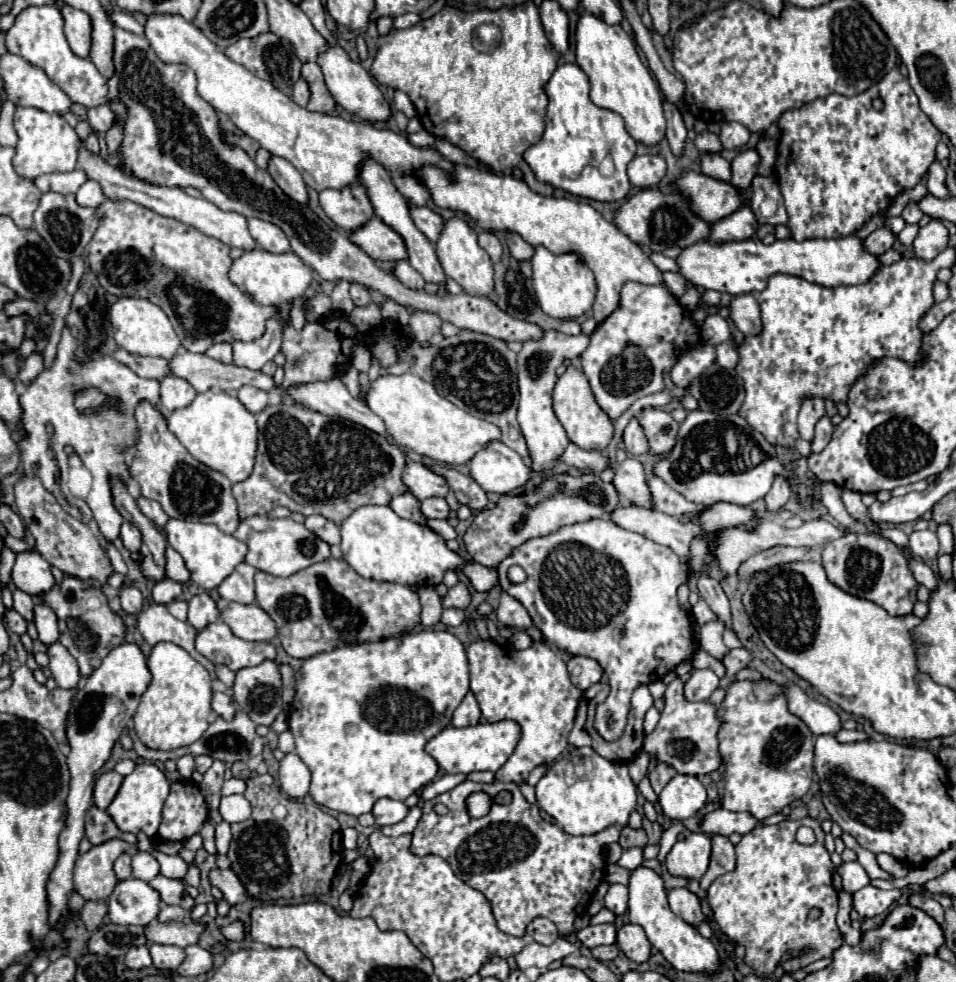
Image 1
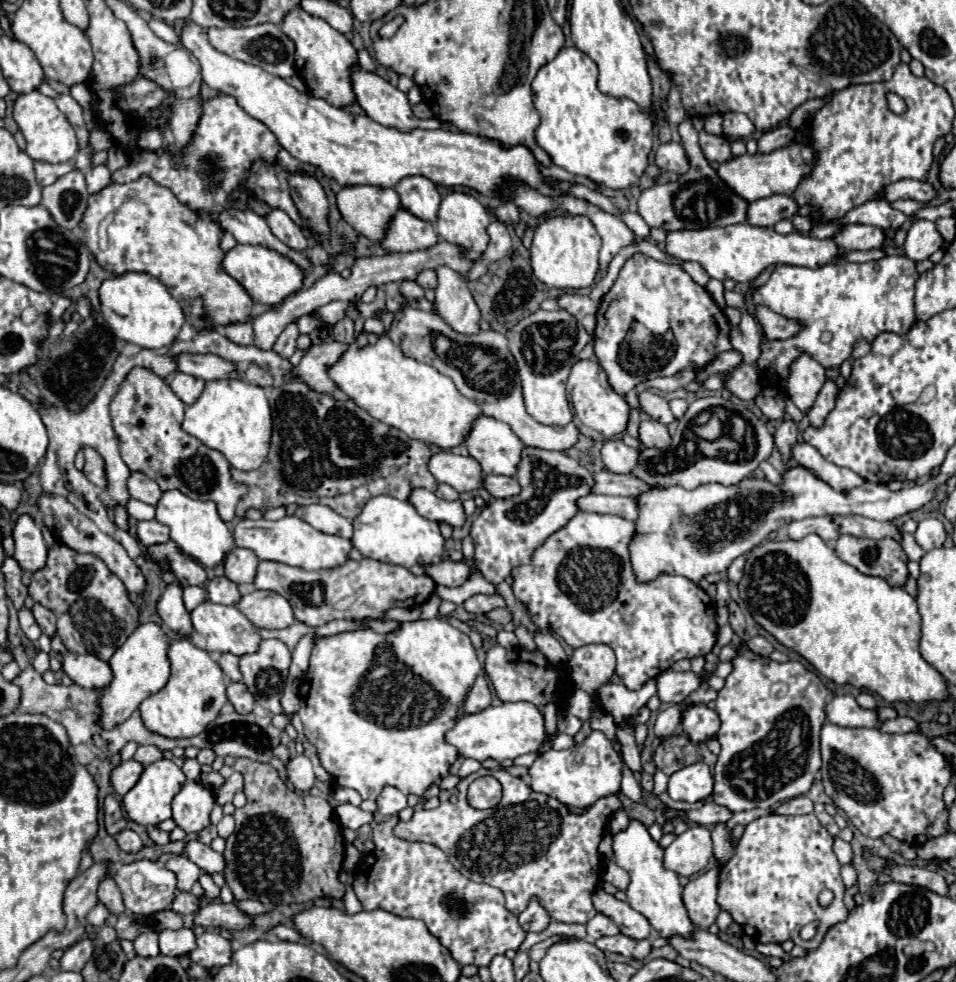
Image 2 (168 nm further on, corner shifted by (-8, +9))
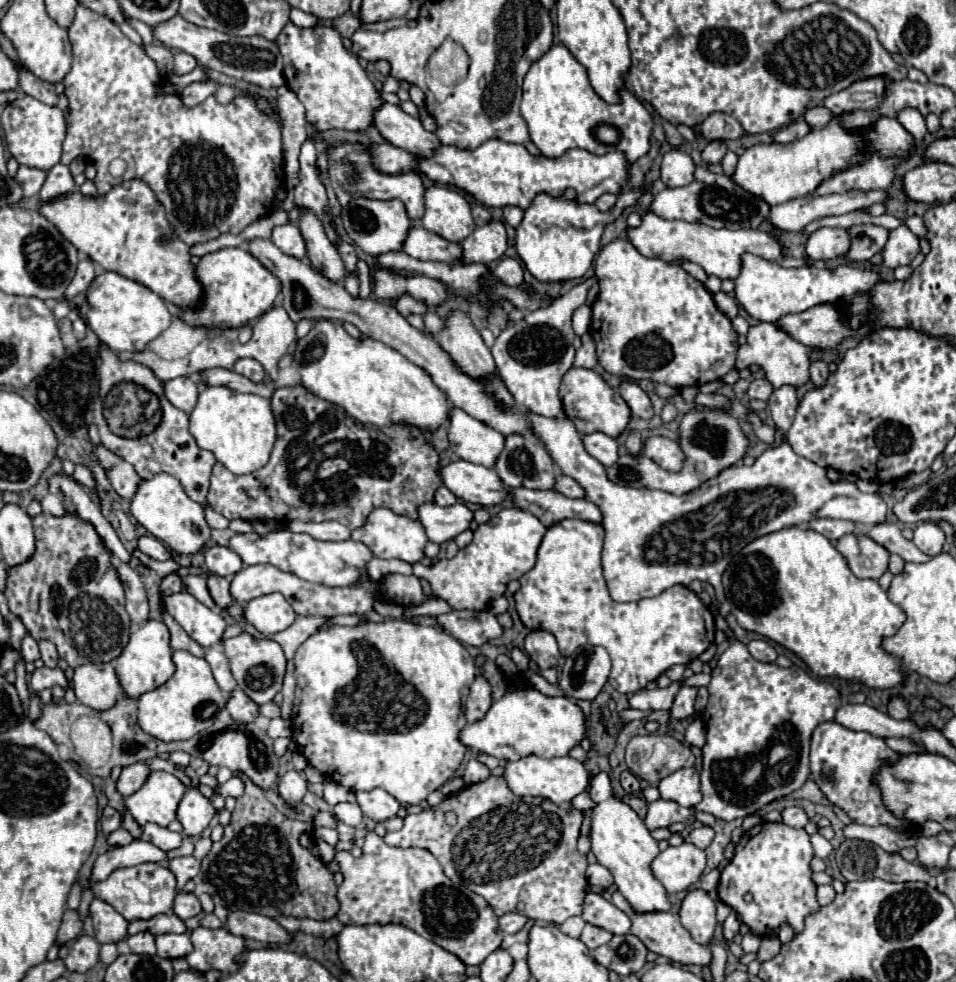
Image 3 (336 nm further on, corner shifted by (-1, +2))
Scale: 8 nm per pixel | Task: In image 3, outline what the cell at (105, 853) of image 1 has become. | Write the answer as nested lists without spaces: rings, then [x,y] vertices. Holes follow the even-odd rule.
[[[93,900],[89,906],[89,914],[95,926],[97,942],[119,942],[127,938],[127,920],[105,900]]]

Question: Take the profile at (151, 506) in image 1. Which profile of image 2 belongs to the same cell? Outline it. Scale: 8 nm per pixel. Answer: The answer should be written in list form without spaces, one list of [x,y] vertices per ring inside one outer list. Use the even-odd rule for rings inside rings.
[[[140,471],[130,473],[126,485],[128,485],[130,497],[144,501],[148,505],[156,505],[156,501],[160,499],[160,493],[162,493],[160,487],[156,485],[156,481],[152,481],[146,473],[140,473]]]

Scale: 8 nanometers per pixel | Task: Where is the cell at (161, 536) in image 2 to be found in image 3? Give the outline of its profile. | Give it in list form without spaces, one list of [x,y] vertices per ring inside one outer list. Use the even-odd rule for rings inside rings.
[[[149,534],[139,538],[137,548],[139,548],[143,554],[151,556],[153,560],[169,560],[169,558],[171,558],[171,554],[169,554],[167,548],[163,546],[163,542],[159,542],[157,538],[153,538],[153,536],[149,536]]]

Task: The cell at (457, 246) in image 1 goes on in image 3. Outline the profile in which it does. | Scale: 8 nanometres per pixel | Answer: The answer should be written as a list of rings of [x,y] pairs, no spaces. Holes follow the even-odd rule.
[[[431,186],[425,190],[425,216],[421,224],[429,232],[455,244],[475,230],[469,202],[459,192],[445,186]]]

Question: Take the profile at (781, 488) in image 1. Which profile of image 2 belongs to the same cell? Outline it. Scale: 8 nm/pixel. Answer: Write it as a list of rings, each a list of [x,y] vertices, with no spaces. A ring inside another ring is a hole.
[[[784,419],[776,433],[774,433],[774,441],[776,441],[776,447],[780,449],[782,457],[788,459],[792,455],[792,445],[796,443],[796,437],[798,437],[798,425],[792,421],[792,419]]]

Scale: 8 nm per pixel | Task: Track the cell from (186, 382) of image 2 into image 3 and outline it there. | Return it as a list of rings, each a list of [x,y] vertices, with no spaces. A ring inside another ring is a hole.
[[[173,378],[173,380],[165,382],[163,386],[165,386],[167,400],[175,408],[179,408],[179,410],[183,410],[187,414],[195,408],[199,390],[197,390],[197,384],[191,378]]]

